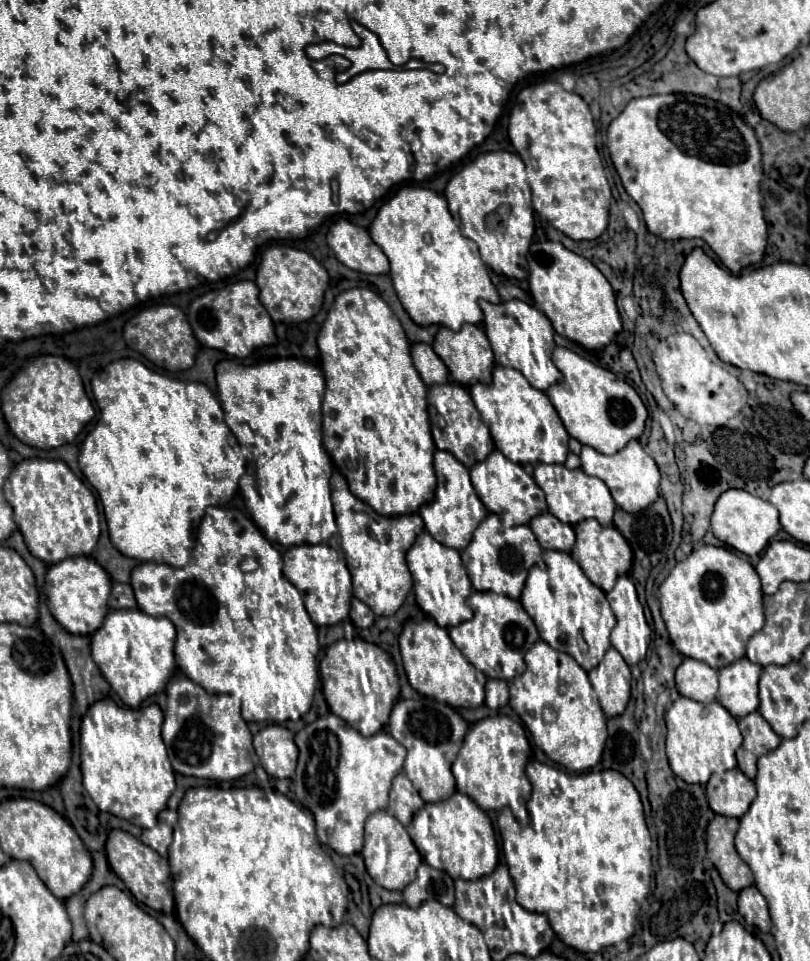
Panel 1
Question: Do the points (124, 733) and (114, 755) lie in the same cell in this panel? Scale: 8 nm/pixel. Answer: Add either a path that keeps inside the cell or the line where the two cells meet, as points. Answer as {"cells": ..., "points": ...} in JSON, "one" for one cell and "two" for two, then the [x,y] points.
{"cells":"one","points":[[118,745]]}

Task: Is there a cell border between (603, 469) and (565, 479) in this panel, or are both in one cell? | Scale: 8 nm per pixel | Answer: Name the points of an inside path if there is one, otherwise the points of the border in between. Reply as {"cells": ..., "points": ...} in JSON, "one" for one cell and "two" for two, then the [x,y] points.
{"cells":"two","points":[[581,468],[586,475],[598,477],[598,479],[602,479],[606,483],[616,502],[617,508]]}

